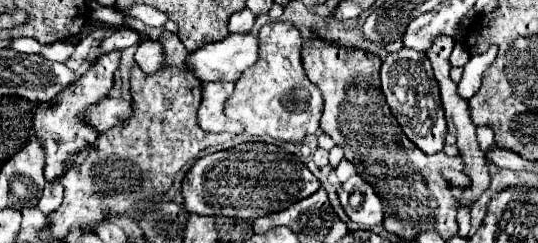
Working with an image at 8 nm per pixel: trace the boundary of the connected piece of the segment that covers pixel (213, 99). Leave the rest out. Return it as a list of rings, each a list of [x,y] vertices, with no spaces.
[[[214,81],[204,83],[202,86],[202,103],[198,109],[198,123],[204,131],[210,133],[222,133],[222,131],[230,131],[230,133],[240,134],[243,131],[239,127],[238,122],[230,121],[224,115],[224,103],[230,97],[230,93],[234,91],[234,83],[226,83],[226,81]]]

